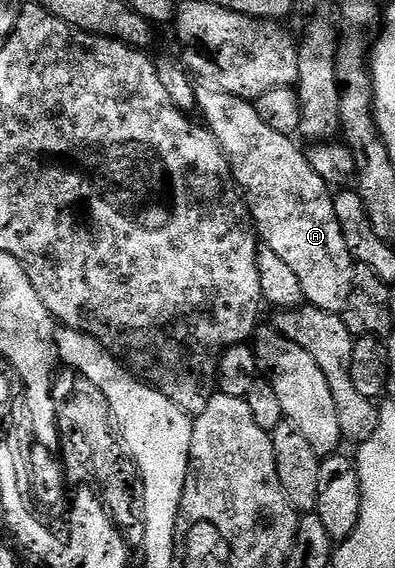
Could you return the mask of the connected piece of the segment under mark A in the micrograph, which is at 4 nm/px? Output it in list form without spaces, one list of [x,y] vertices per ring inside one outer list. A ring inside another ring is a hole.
[[[210,84],[200,85],[196,89],[196,100],[206,129],[211,131],[212,139],[223,149],[223,155],[227,158],[230,177],[235,177],[247,201],[247,210],[252,218],[250,221],[262,245],[270,246],[277,256],[281,256],[281,260],[285,260],[285,264],[289,264],[289,268],[293,268],[303,289],[303,297],[310,305],[330,314],[342,315],[353,284],[353,259],[347,251],[347,238],[343,235],[343,226],[339,223],[339,214],[331,199],[332,187],[315,171],[313,164],[309,164],[304,147],[299,147],[292,135],[276,132],[265,124],[265,120],[261,120],[254,101],[238,98],[225,90],[216,90]]]

